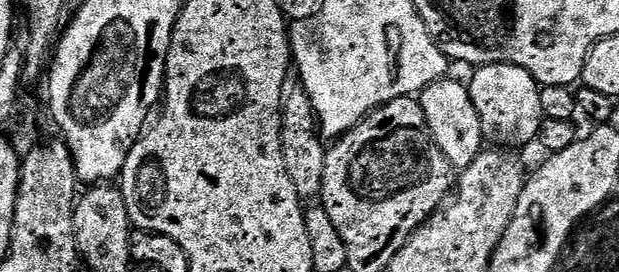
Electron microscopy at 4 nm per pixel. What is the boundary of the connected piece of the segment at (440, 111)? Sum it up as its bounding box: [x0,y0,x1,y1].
[417,77,485,169]

